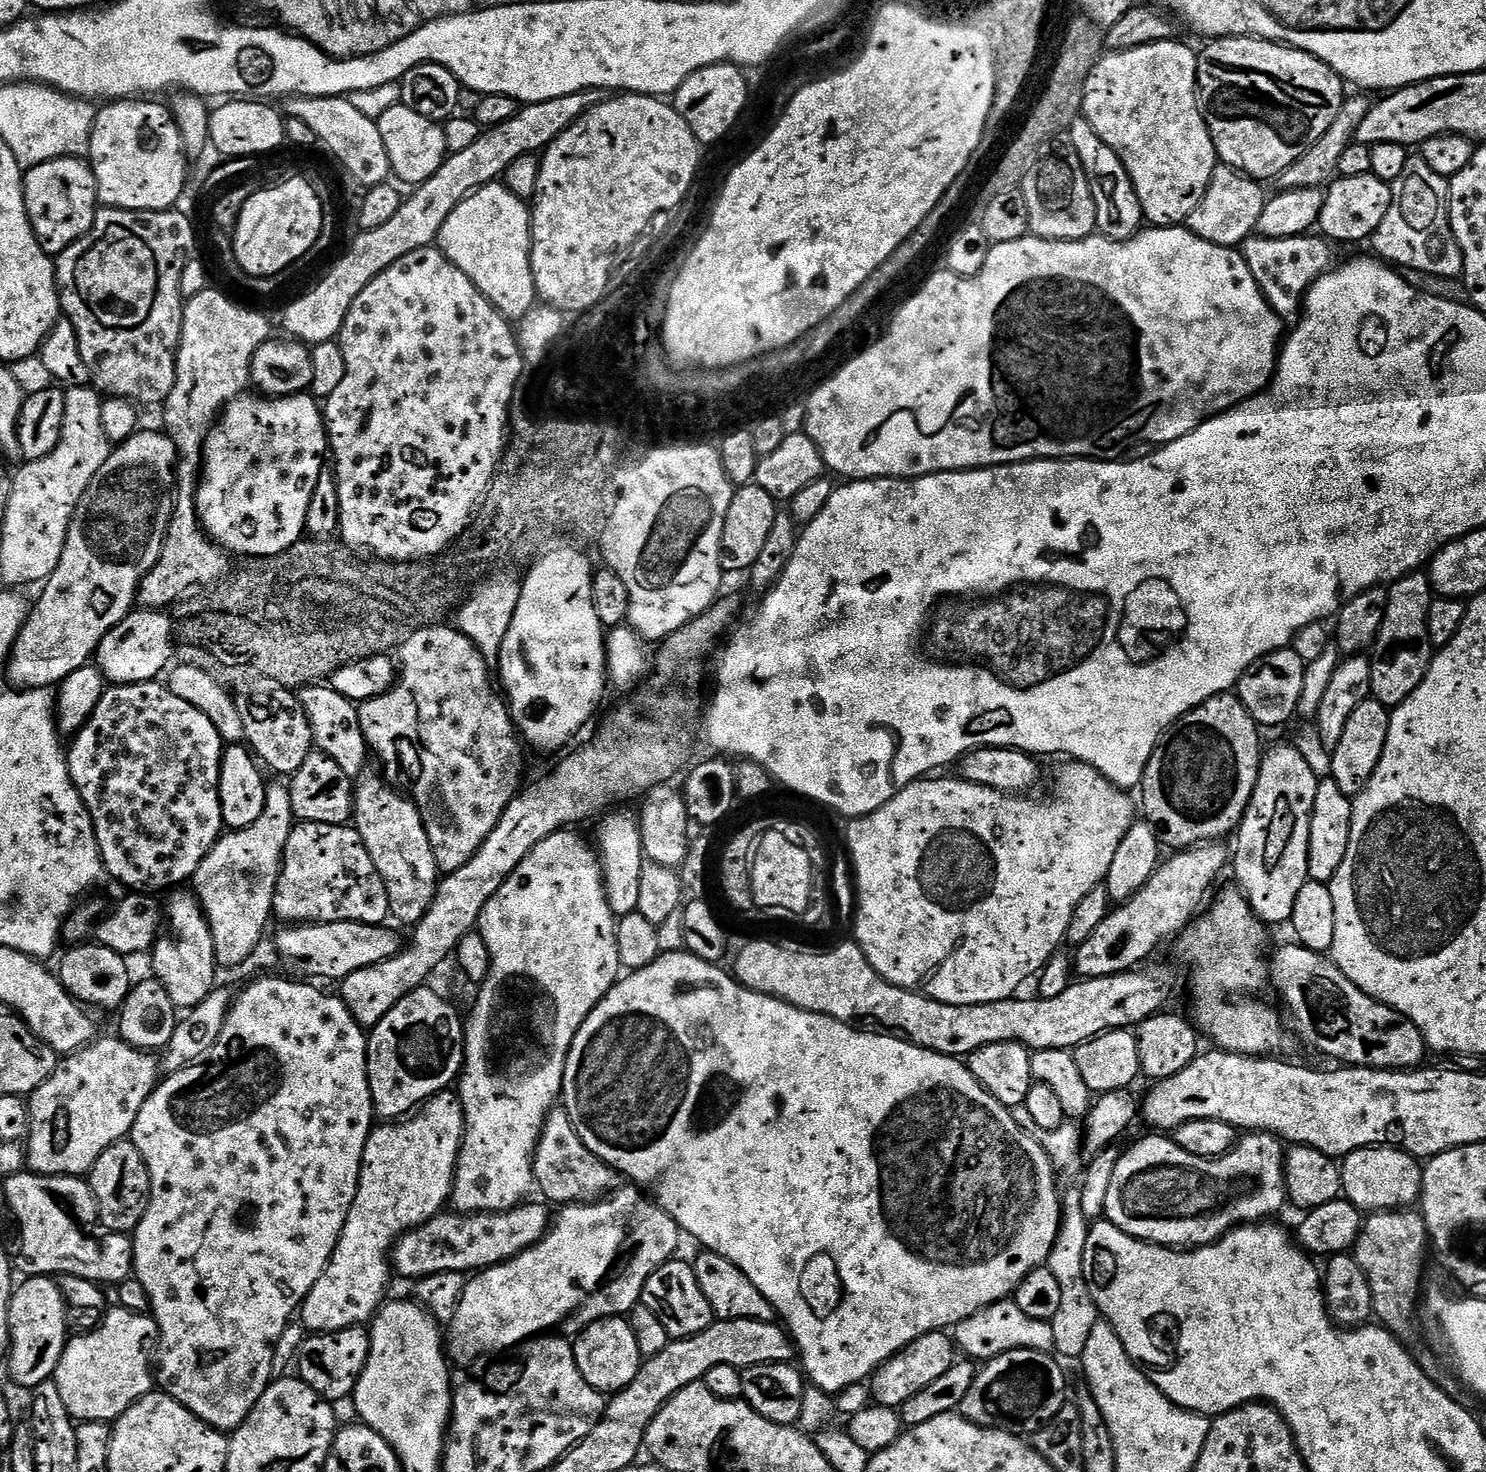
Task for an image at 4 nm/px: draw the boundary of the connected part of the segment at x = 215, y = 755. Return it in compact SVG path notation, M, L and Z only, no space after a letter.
M160 682L147 684L121 684L112 686L105 691L104 697L98 702L98 706L92 711L92 717L84 723L83 728L75 733L76 740L67 749L68 769L70 778L86 806L86 810L92 819L94 834L98 842L100 857L104 863L104 871L109 877L113 876L120 884L125 884L126 889L133 893L159 894L163 888L175 889L183 882L191 881L196 875L202 858L220 839L225 831L224 819L222 818L222 802L220 801L220 758L222 755L222 741L218 730L210 718L196 709L190 702L175 697L169 688Z

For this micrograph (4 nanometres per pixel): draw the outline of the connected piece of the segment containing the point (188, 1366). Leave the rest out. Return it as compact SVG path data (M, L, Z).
M296 978L288 979L292 980L256 980L240 997L237 995L228 1010L225 1024L222 1026L221 1033L218 1035L213 1048L209 1050L203 1059L181 1068L172 1075L165 1075L157 1083L155 1090L150 1094L150 1098L146 1098L146 1102L141 1106L138 1118L134 1122L130 1133L130 1139L133 1144L138 1146L150 1174L148 1204L144 1207L142 1218L138 1222L136 1231L131 1233L130 1239L132 1242L134 1278L148 1295L150 1315L156 1322L156 1331L158 1333L158 1347L154 1352L154 1380L159 1391L164 1392L170 1398L174 1398L182 1406L186 1406L186 1410L190 1410L190 1414L194 1414L202 1422L206 1422L212 1428L217 1428L218 1431L225 1434L236 1431L236 1427L248 1417L250 1410L258 1402L258 1398L262 1398L262 1394L267 1390L274 1376L274 1373L272 1373L272 1359L276 1356L276 1343L279 1342L280 1335L287 1330L288 1323L294 1320L301 1303L310 1294L314 1282L318 1282L318 1278L322 1278L322 1270L326 1270L326 1266L338 1246L340 1237L336 1232L342 1234L348 1211L356 1197L356 1187L360 1181L360 1167L366 1150L366 1142L374 1127L374 1109L372 1107L372 1095L370 1094L370 1082L368 1081L368 1036L365 1029L355 1020L350 1009L344 1004L339 995L327 996L322 989L315 988L315 986L320 987L315 983L301 982Z

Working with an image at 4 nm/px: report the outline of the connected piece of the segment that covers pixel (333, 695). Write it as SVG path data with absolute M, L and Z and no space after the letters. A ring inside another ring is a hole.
M320 682L299 689L298 699L310 724L313 745L325 756L338 762L338 766L342 766L348 776L359 777L365 771L364 763L367 762L368 756L370 760L370 749L364 741L360 725L359 707Z

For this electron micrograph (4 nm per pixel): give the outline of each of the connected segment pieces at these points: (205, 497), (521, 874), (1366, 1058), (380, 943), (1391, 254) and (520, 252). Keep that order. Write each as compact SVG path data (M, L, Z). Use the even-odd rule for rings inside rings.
M252 394L256 396L248 395L241 395L224 407L223 413L217 419L208 439L204 441L204 451L202 453L204 481L201 482L200 489L194 492L196 514L209 537L229 553L235 554L237 552L238 555L244 556L240 558L277 556L286 550L290 550L290 546L294 546L305 535L306 510L310 510L310 494L314 494L314 486L318 486L321 471L325 467L323 456L326 456L330 448L328 432L324 429L324 414L321 405L311 395L301 394L298 396L278 396L275 398L265 398L260 394Z
M576 830L552 833L538 842L481 910L478 930L490 950L490 966L486 978L478 986L477 992L480 993L472 1004L472 1013L464 1020L464 1065L458 1077L458 1095L460 1105L464 1108L464 1141L456 1163L456 1177L452 1179L450 1204L455 1211L461 1214L505 1212L507 1208L515 1208L521 1203L527 1197L524 1195L528 1191L533 1191L532 1157L540 1144L540 1133L548 1113L561 1099L564 1091L564 1063L570 1046L582 1022L622 976L622 965L616 946L617 923L617 917L612 915L612 907L608 905L608 896L604 892L604 869L601 862L597 853L593 849L592 852L588 849L587 842L576 833Z
M1291 942L1270 956L1270 984L1280 988L1280 996L1292 1015L1292 1024L1296 1032L1312 1048L1317 1048L1324 1056L1340 1060L1341 1065L1357 1068L1375 1068L1377 1070L1415 1070L1425 1063L1426 1045L1418 1026L1410 1022L1398 1010L1370 998L1325 953L1303 948L1298 942Z
M349 920L333 924L284 926L280 933L275 933L274 939L279 963L292 971L289 973L300 978L315 978L317 981L344 981L356 970L362 970L363 967L374 966L376 963L398 956L402 949L399 934L391 932L388 926L359 924Z
M1409 155L1406 170L1391 181L1392 201L1382 226L1370 237L1371 251L1397 269L1425 272L1428 276L1456 276L1464 270L1464 259L1452 233L1448 217L1448 180L1426 166L1423 155Z
M493 182L465 198L450 218L446 218L438 247L440 253L454 262L454 266L458 266L458 270L462 270L462 274L466 274L466 278L470 278L470 282L474 282L474 286L478 286L483 296L509 321L519 322L531 308L537 307L538 297L532 273L532 214L529 205L510 194L503 183Z

